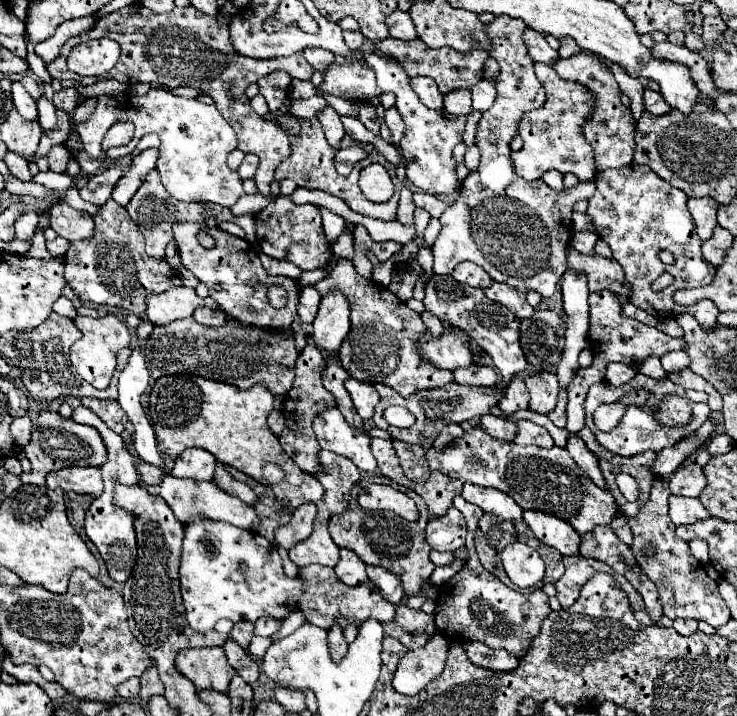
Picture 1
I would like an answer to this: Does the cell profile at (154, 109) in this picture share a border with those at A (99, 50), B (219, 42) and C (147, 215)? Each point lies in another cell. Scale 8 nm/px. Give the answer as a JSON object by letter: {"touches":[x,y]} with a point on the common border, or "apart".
{"A":"apart","B":{"touches":[228,123]},"C":{"touches":[165,187]}}

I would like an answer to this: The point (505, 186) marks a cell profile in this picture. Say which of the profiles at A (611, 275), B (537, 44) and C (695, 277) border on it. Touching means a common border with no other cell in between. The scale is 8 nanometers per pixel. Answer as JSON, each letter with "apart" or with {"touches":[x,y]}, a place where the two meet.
{"A":{"touches":[566,257]},"B":{"touches":[526,46]},"C":{"touches":[595,188]}}

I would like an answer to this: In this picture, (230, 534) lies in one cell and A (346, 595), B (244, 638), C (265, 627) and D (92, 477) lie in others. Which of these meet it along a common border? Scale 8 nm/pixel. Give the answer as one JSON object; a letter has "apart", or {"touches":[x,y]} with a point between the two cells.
{"A":{"touches":[302,589]},"B":{"touches":[244,621]},"C":{"touches":[269,616]},"D":"apart"}

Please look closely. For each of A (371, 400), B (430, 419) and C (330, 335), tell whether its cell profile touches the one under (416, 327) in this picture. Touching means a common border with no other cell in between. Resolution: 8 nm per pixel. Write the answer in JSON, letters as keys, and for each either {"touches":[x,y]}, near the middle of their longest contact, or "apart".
{"A":{"touches":[361,381]},"B":{"touches":[413,393]},"C":{"touches":[349,313]}}

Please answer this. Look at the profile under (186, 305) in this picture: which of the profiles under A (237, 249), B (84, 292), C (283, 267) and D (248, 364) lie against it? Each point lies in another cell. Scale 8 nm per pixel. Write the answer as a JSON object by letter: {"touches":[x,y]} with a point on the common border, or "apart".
{"A":{"touches":[215,301]},"B":{"touches":[157,293]},"C":"apart","D":{"touches":[173,320]}}

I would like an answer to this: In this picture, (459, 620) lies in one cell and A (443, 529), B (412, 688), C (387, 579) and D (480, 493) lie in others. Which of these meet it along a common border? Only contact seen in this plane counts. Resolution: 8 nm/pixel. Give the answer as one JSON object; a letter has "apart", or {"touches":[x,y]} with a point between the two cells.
{"A":{"touches":[465,521]},"B":{"touches":[444,636]},"C":"apart","D":{"touches":[472,502]}}

